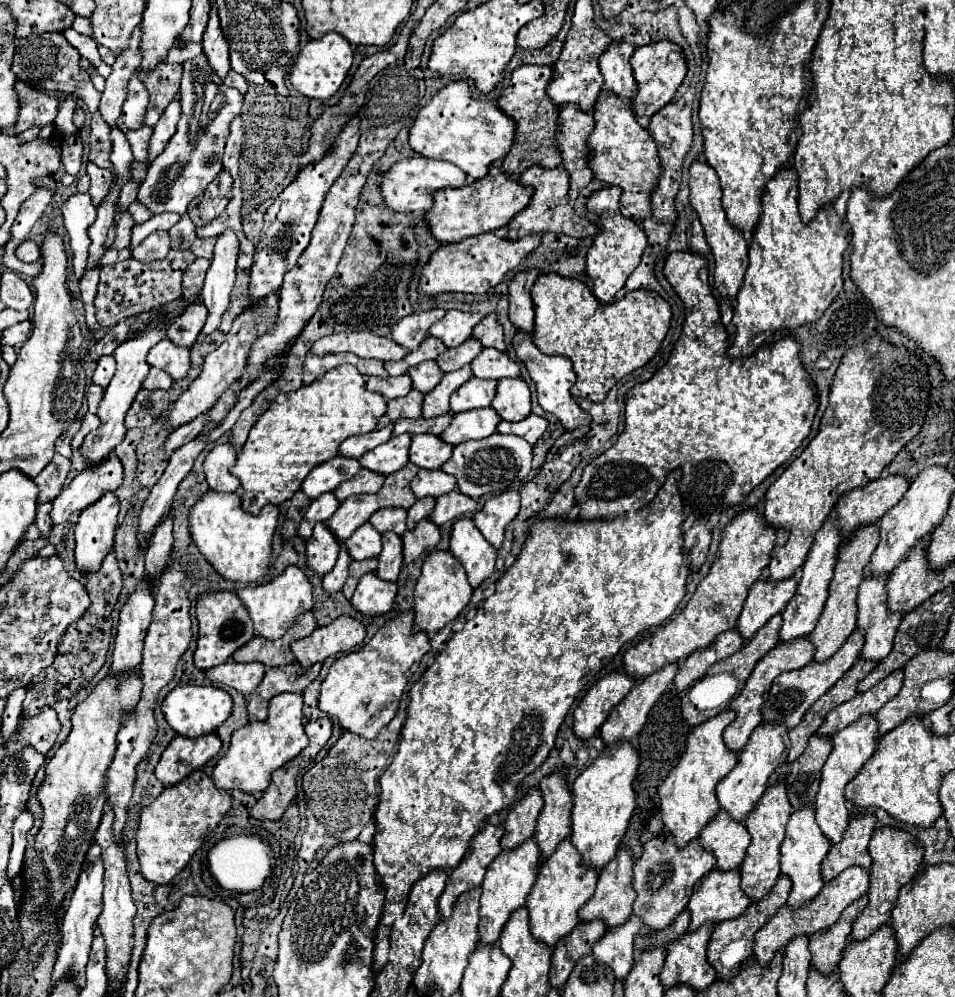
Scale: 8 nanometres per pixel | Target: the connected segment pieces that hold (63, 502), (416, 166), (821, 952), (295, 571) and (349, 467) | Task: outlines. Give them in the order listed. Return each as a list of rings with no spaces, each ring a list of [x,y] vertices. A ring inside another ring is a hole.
[[[111,452],[105,460],[97,466],[87,466],[79,472],[69,486],[61,490],[61,494],[51,502],[51,518],[53,524],[61,524],[69,518],[71,512],[83,510],[85,506],[93,504],[97,496],[107,490],[117,490],[123,482],[123,466],[115,452]]]
[[[413,156],[413,158],[401,160],[391,166],[391,170],[383,176],[381,194],[385,198],[385,204],[391,210],[425,214],[433,206],[433,192],[437,192],[441,188],[461,188],[463,184],[467,184],[467,174],[463,170],[459,170],[459,166],[453,166],[451,162],[431,160],[425,156]]]
[[[867,896],[859,898],[841,914],[841,918],[829,926],[829,930],[821,930],[809,938],[809,950],[813,954],[811,966],[825,976],[837,972],[839,960],[843,958],[843,950],[847,946],[847,936],[851,934],[853,920],[865,910]]]
[[[287,566],[283,574],[275,576],[265,586],[247,586],[243,590],[237,590],[237,596],[241,598],[241,602],[249,610],[249,616],[255,626],[255,634],[263,636],[267,640],[281,638],[291,628],[291,624],[295,622],[295,618],[299,614],[309,612],[313,608],[311,594],[313,594],[313,586],[299,566]]]
[[[339,454],[333,460],[315,466],[305,478],[301,490],[309,498],[317,498],[323,492],[333,492],[341,482],[353,478],[359,468],[361,464],[357,458],[345,458]]]

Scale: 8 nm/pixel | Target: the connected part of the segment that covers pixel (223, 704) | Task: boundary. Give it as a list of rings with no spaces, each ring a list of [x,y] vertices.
[[[177,686],[165,696],[161,704],[161,710],[169,726],[177,734],[189,736],[189,738],[197,738],[201,734],[215,732],[217,726],[221,726],[231,716],[231,708],[233,708],[231,696],[217,686]]]

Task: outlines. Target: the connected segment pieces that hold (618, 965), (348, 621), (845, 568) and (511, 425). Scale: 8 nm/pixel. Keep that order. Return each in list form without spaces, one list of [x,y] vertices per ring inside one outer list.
[[[631,916],[623,926],[607,930],[607,934],[593,946],[593,956],[597,962],[607,964],[613,970],[615,978],[625,980],[635,964],[633,940],[645,928],[647,926],[643,926],[637,916]]]
[[[341,616],[341,618],[333,620],[329,626],[317,628],[307,638],[293,642],[291,650],[297,658],[297,662],[301,664],[301,668],[307,670],[315,662],[323,662],[329,656],[353,650],[363,640],[365,640],[363,622],[359,622],[351,616]]]
[[[871,524],[871,526],[865,526],[865,528],[857,530],[853,534],[853,538],[845,546],[839,548],[835,576],[833,576],[831,586],[829,586],[827,604],[825,604],[821,616],[819,616],[819,622],[817,622],[815,630],[809,634],[809,640],[815,646],[815,656],[813,656],[815,662],[829,660],[843,646],[847,636],[855,630],[855,614],[857,614],[855,598],[857,598],[857,588],[863,582],[863,568],[867,566],[873,550],[877,548],[877,542],[879,542],[879,526]]]
[[[529,414],[529,418],[523,418],[521,422],[499,422],[497,432],[501,434],[517,434],[521,438],[525,438],[529,444],[535,444],[541,434],[547,428],[547,420],[537,416],[537,414]]]

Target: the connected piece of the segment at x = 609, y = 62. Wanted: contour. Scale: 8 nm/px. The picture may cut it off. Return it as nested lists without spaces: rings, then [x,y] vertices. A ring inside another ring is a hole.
[[[613,42],[603,52],[599,62],[601,62],[601,74],[605,78],[605,92],[617,94],[619,98],[625,100],[633,100],[637,96],[633,68],[629,64],[633,52],[635,48],[627,42]]]

